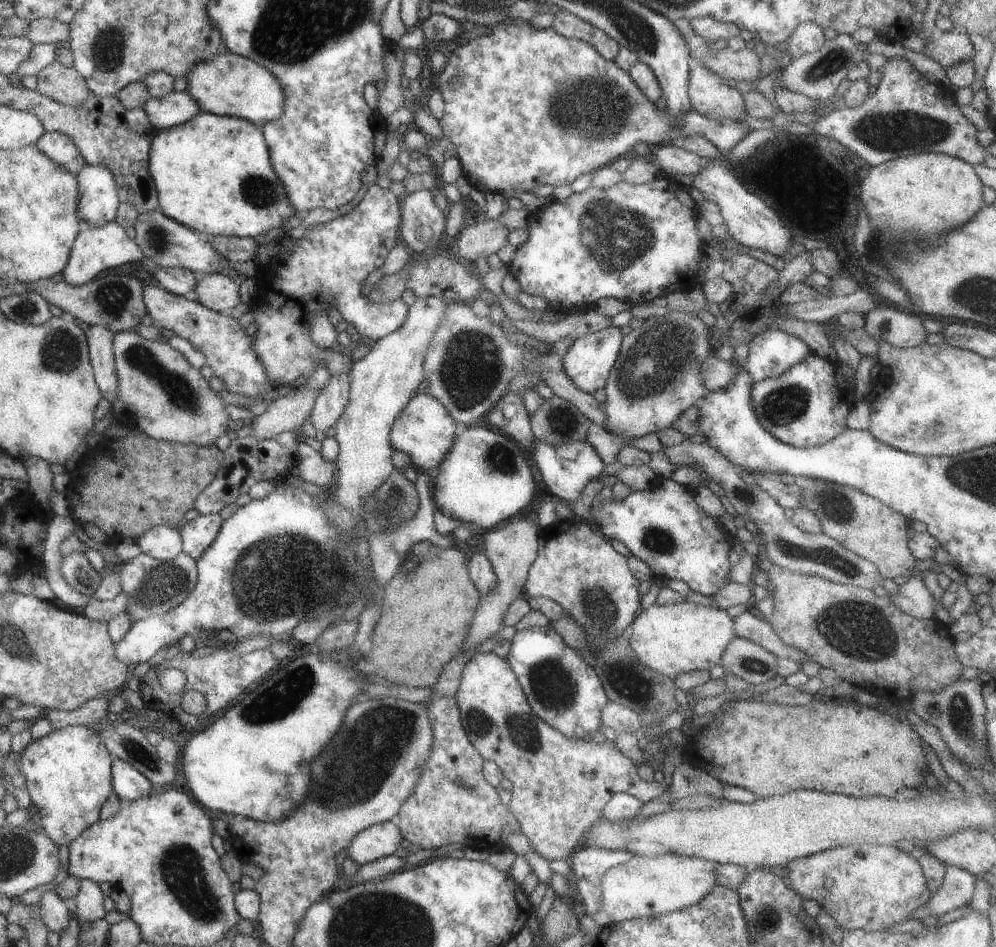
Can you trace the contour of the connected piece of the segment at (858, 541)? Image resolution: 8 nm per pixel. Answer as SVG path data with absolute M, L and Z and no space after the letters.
M805 476L795 477L795 483L799 488L798 507L816 514L823 528L822 533L834 538L860 558L872 561L884 578L912 578L910 573L917 558L908 546L908 528L911 526L911 520L869 494L846 485Z

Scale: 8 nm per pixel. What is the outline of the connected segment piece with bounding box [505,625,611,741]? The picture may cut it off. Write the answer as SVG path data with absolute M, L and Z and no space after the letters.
M550 625L532 627L521 631L511 638L510 652L505 659L512 668L516 678L526 695L531 709L553 729L561 732L572 740L589 739L590 734L599 732L604 726L601 715L605 705L611 702L602 686L600 677L582 657L581 654L569 647L562 636Z

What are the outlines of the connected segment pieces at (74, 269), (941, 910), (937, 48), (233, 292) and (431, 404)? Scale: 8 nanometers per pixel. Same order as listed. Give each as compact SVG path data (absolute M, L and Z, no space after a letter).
M115 220L101 227L84 225L73 242L70 258L63 268L63 280L80 286L103 274L114 271L127 262L146 261L146 256L136 244L132 230L120 226Z
M946 865L942 884L923 907L917 908L911 914L911 918L940 916L956 908L968 906L974 896L976 879L977 877L971 872Z
M955 29L943 32L940 38L929 38L925 53L922 54L928 55L945 69L976 58L970 35Z
M206 273L199 276L193 290L193 299L216 312L234 308L239 302L239 285L224 273Z
M416 393L396 417L391 426L389 443L393 450L405 452L410 456L413 467L424 472L435 472L453 447L455 438L466 430L466 425L456 422L447 408L428 393Z

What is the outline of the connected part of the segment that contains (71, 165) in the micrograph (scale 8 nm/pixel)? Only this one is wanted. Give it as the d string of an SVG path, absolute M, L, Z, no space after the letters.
M48 131L44 132L35 144L41 153L52 159L52 162L68 169L75 175L84 168L85 160L80 156L76 145L69 139L69 136Z

